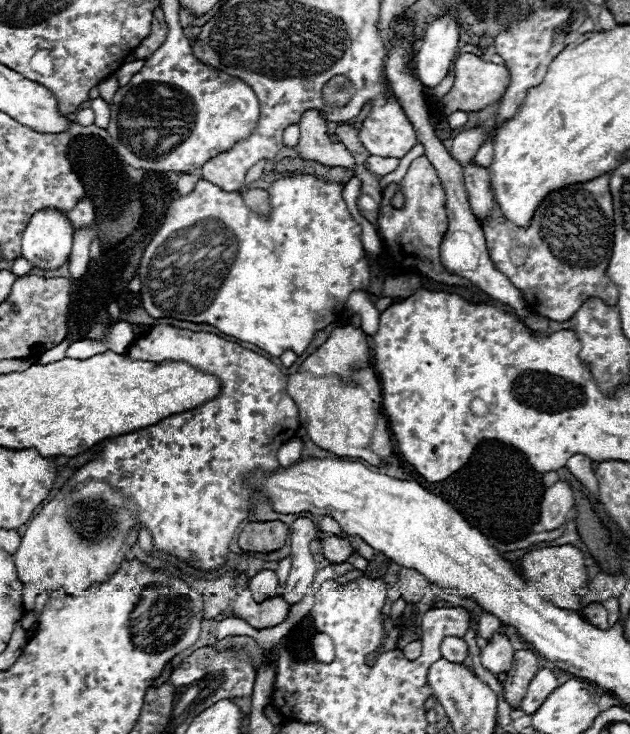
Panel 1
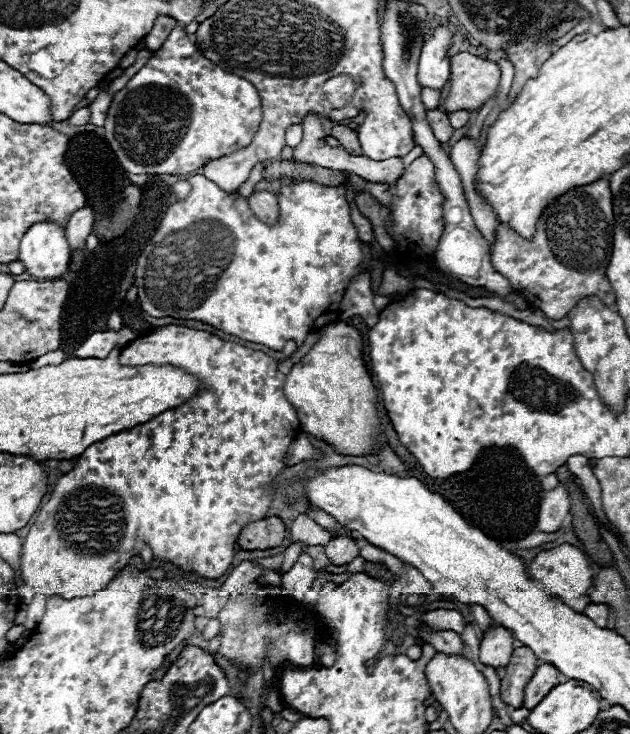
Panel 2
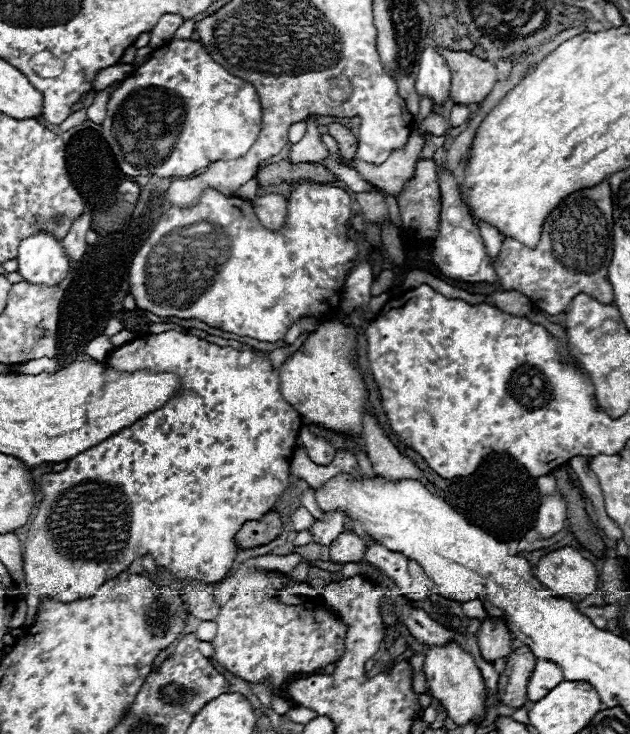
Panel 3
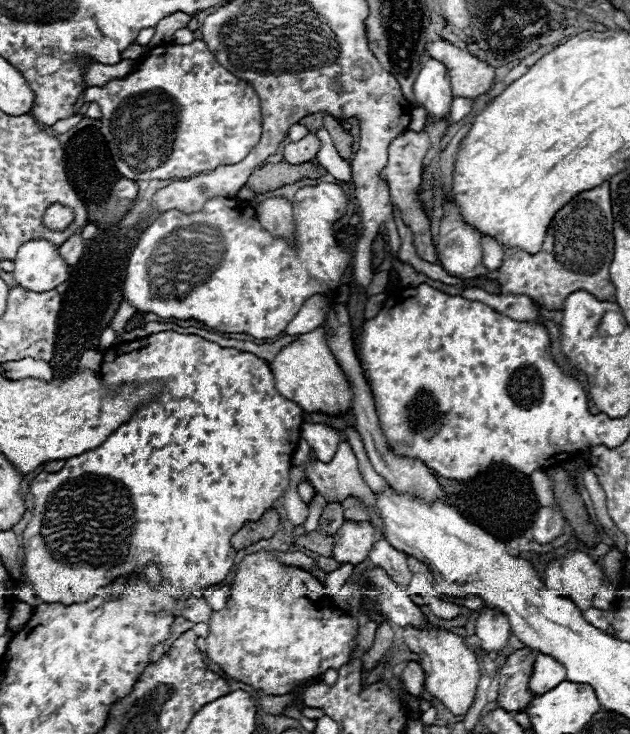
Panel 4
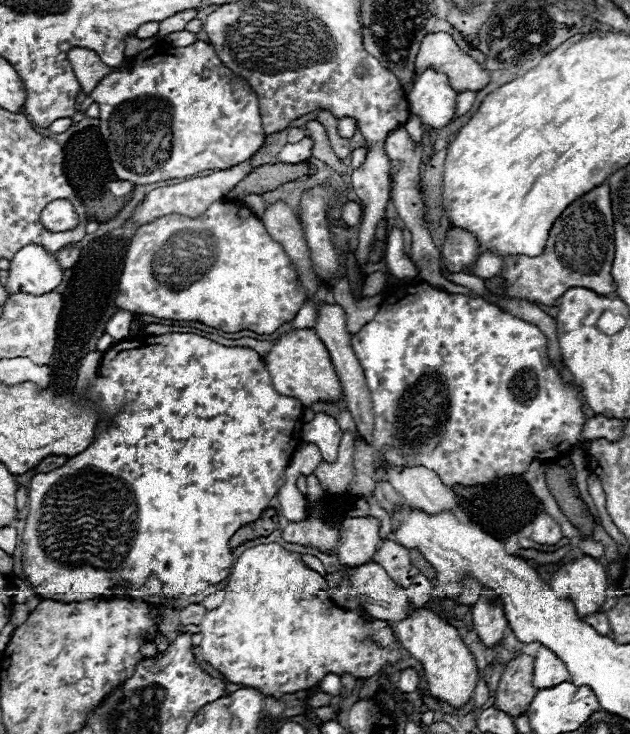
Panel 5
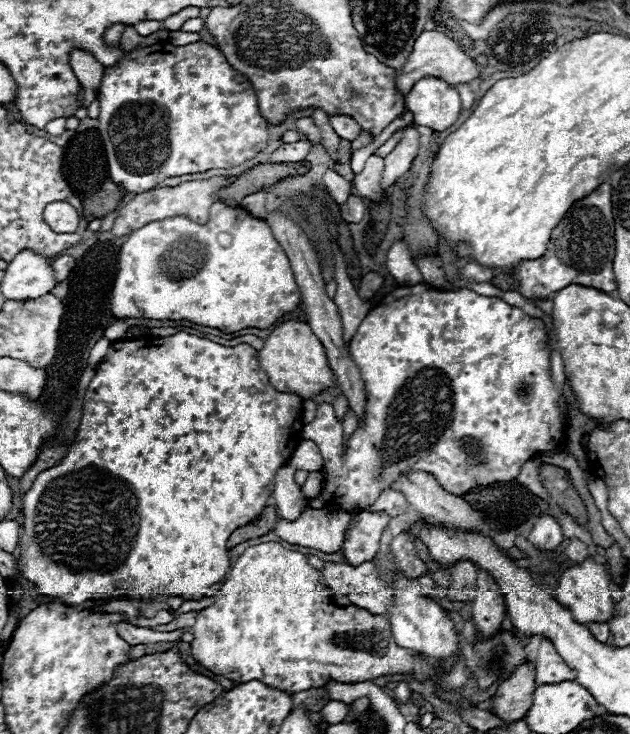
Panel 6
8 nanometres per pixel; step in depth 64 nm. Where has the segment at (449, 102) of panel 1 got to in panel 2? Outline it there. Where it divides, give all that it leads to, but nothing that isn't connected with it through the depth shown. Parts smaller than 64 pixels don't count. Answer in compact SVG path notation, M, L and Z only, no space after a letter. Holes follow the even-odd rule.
M460 52L450 58L450 70L452 84L446 100L448 112L480 108L496 92L500 80L500 68L496 62Z

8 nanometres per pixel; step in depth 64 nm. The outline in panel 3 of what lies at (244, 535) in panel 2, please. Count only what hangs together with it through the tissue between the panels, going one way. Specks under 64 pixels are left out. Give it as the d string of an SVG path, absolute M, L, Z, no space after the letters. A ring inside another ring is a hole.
M268 512L260 520L246 522L238 534L234 536L234 544L238 548L254 548L260 544L268 544L274 538L278 538L282 530L282 520L278 512Z

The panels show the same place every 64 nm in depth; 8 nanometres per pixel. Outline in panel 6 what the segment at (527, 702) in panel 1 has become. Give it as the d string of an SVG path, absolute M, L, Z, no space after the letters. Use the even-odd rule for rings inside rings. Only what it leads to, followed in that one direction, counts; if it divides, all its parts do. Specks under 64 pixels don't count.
M544 638L538 650L536 658L536 682L538 684L554 684L554 682L564 682L564 680L574 680L576 670L572 670L556 652L554 644Z

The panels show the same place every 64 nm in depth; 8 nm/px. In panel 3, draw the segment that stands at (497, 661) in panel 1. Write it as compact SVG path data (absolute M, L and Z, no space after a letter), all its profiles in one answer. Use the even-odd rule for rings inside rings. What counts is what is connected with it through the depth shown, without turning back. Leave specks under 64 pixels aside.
M488 616L482 624L480 630L476 632L478 638L478 646L480 646L480 654L494 662L498 658L506 658L512 650L512 634L508 630L508 626L494 616Z

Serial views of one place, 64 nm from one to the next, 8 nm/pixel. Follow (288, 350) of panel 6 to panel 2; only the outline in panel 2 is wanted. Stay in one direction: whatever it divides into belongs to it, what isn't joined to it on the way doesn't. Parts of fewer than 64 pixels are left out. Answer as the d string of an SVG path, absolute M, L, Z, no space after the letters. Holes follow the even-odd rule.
M344 322L328 324L320 328L320 340L292 366L284 380L284 396L296 408L302 430L326 440L336 452L354 456L374 452L374 440L382 436L376 414L378 394L366 372L362 348L364 340L356 328Z

